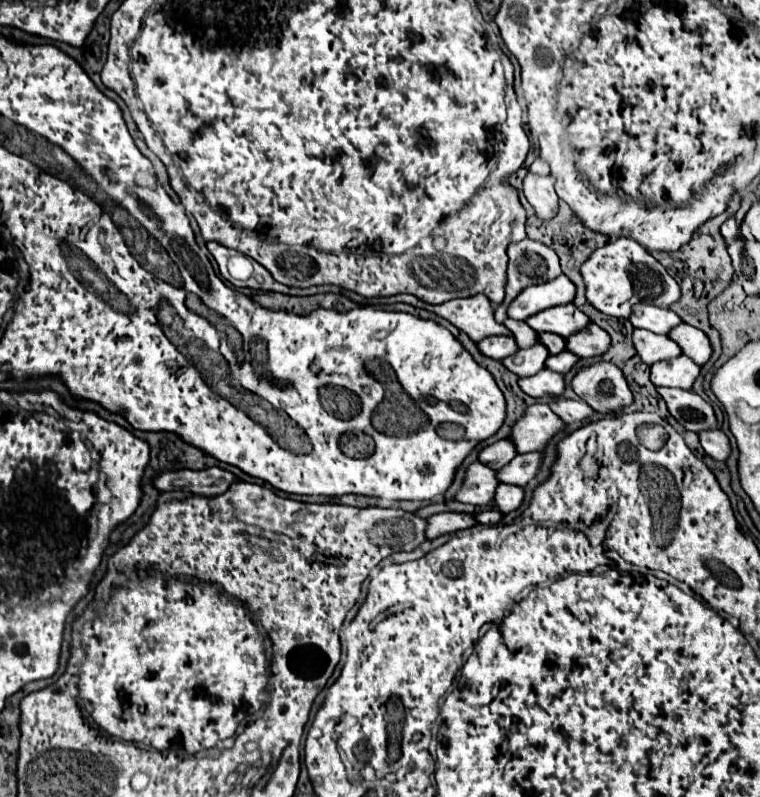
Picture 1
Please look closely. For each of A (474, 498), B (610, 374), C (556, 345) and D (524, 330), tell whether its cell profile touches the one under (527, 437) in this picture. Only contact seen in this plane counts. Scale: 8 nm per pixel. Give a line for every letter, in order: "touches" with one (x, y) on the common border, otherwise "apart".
A: apart
B: apart
C: apart
D: apart

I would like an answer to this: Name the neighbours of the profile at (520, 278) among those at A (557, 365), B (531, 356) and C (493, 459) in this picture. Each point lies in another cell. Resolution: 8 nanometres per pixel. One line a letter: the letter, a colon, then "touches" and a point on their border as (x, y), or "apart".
A: apart
B: apart
C: apart

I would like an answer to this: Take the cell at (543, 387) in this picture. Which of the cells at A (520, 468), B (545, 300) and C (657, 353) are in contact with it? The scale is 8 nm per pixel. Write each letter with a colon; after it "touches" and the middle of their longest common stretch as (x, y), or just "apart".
A: apart
B: apart
C: apart

